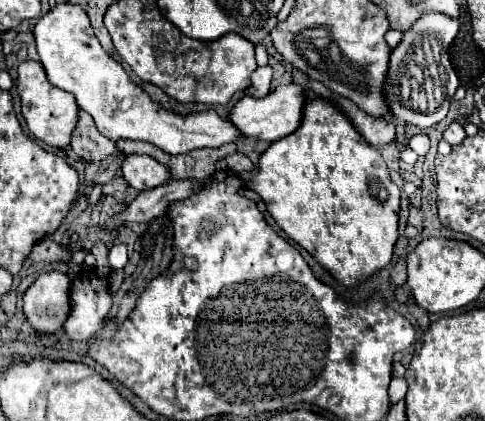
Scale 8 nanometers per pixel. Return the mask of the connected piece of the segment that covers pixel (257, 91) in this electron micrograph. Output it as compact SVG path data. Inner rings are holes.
M259 67L253 71L251 75L251 87L247 89L247 93L255 99L265 97L269 93L269 83L271 83L271 67Z

